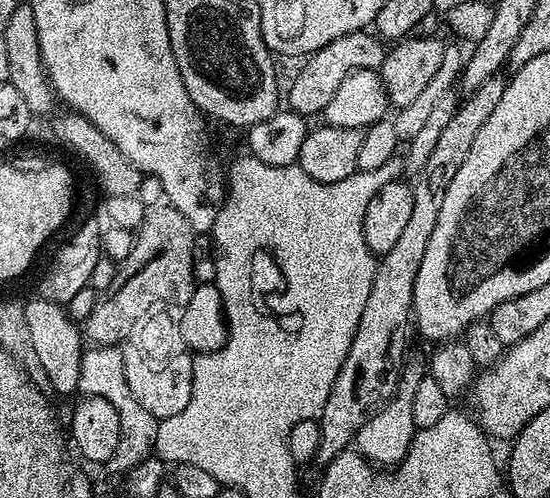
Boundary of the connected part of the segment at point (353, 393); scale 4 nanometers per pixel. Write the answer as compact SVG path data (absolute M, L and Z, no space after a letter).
M501 74L494 75L458 103L458 112L452 121L448 121L444 133L440 133L424 169L413 176L412 213L396 245L392 245L392 249L388 249L388 253L377 260L372 289L368 292L364 313L360 313L360 325L356 325L352 345L348 345L348 357L344 357L344 365L340 365L340 373L336 373L332 393L328 393L328 401L324 401L322 414L317 418L318 428L322 432L312 463L318 469L326 468L341 451L347 450L353 444L357 431L371 416L382 410L383 404L392 395L392 375L390 377L386 372L386 362L390 359L394 334L411 318L416 273L420 271L424 249L428 249L428 237L432 237L432 229L436 229L440 209L444 206L444 193L448 193L452 177L456 177L460 165L464 165L464 157L468 157L468 149L472 149L476 133L480 133L484 121L492 117L500 97L504 97L507 80L502 78Z

